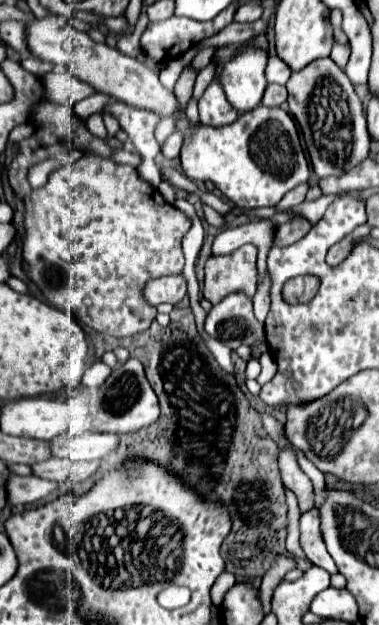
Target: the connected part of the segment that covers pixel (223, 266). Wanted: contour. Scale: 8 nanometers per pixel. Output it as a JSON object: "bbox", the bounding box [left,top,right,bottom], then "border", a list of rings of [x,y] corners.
{"bbox":[204,244,258,302],"border":[[[244,244],[226,256],[210,256],[204,272],[204,298],[210,302],[220,302],[232,292],[242,292],[254,298],[256,292],[256,254],[258,248]]]}

